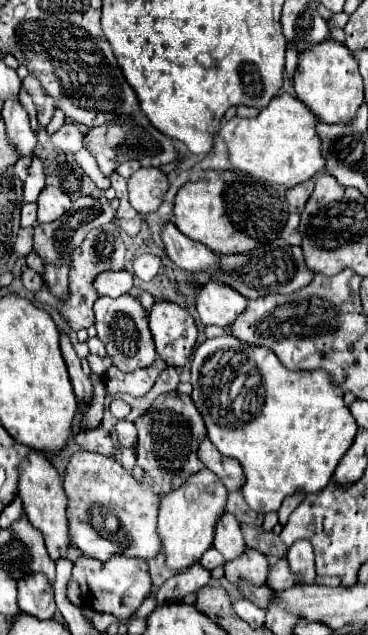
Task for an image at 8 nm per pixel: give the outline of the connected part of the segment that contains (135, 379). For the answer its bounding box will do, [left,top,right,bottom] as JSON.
[105,359,165,397]

